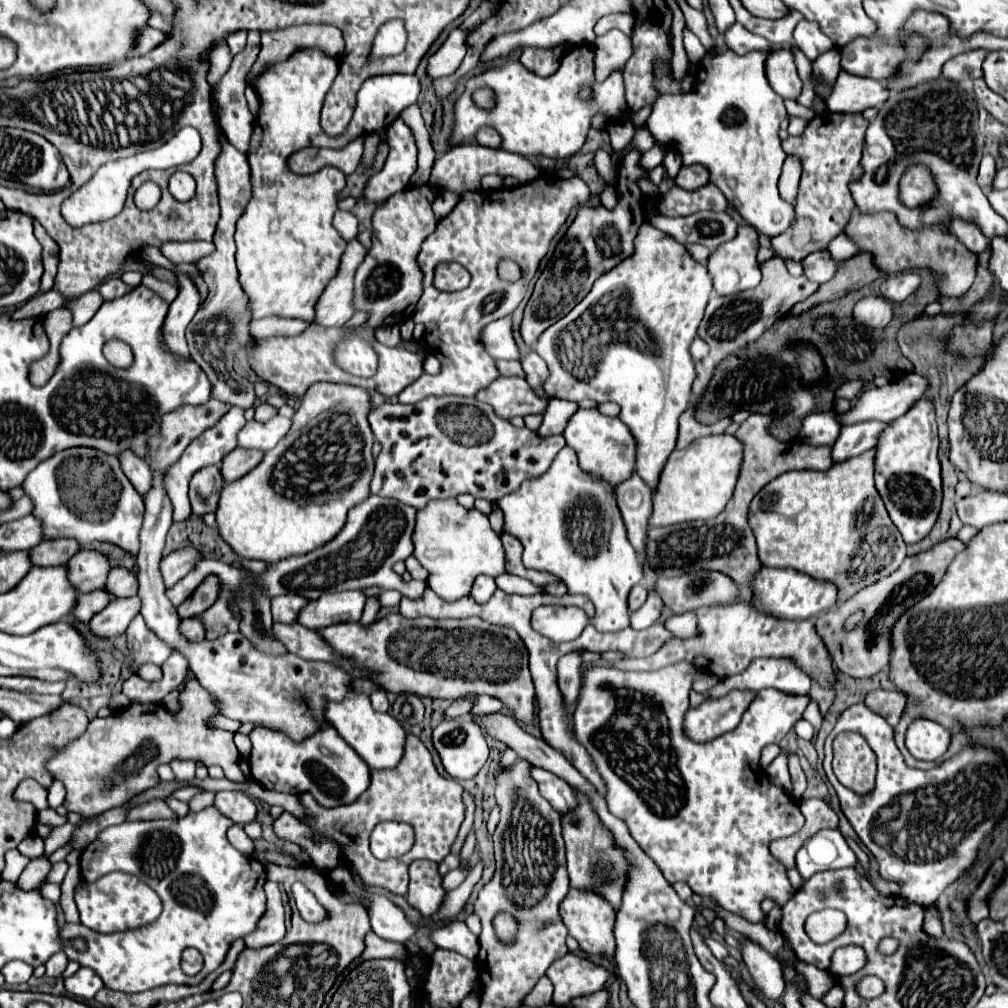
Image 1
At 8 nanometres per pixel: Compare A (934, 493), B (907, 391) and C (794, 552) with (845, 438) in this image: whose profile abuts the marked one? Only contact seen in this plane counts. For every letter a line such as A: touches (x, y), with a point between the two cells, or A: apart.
A: touches (878, 435)
B: touches (863, 422)
C: touches (854, 456)

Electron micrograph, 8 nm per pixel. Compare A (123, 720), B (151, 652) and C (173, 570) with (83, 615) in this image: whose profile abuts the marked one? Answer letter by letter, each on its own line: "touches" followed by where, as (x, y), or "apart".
A: apart
B: apart
C: apart

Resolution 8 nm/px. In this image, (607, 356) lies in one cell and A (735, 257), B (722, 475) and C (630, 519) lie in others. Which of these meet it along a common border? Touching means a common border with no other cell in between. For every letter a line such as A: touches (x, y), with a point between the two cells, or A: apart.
A: touches (710, 276)
B: touches (661, 469)
C: touches (643, 480)

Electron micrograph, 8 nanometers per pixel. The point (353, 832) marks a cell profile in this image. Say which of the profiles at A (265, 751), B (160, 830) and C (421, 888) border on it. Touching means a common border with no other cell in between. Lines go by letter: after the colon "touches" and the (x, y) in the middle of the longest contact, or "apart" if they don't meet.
A: touches (340, 805)
B: apart
C: touches (408, 870)

